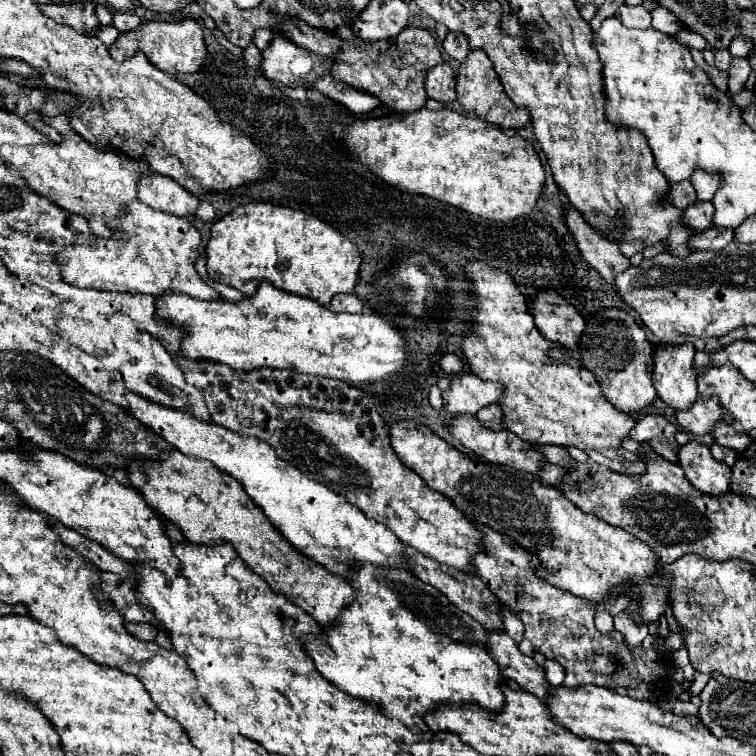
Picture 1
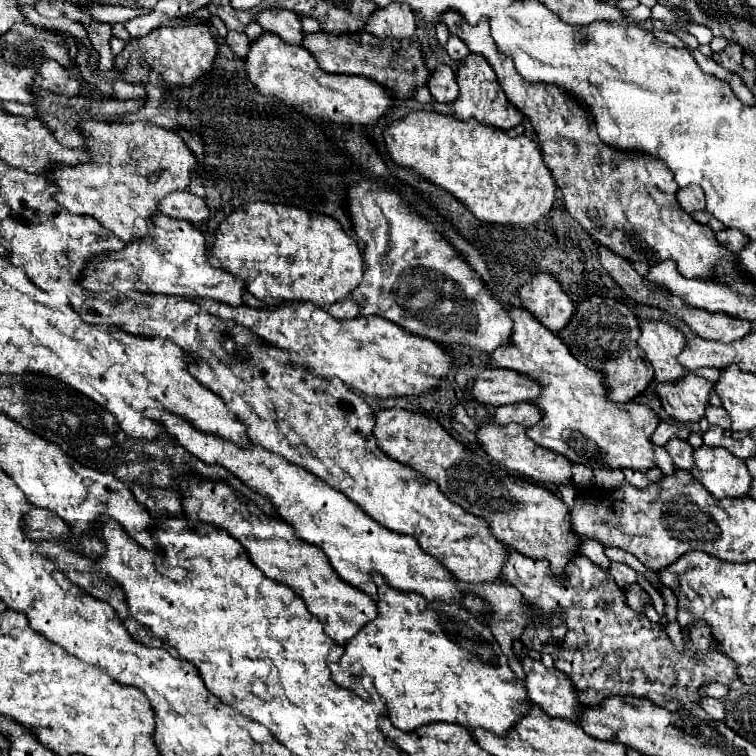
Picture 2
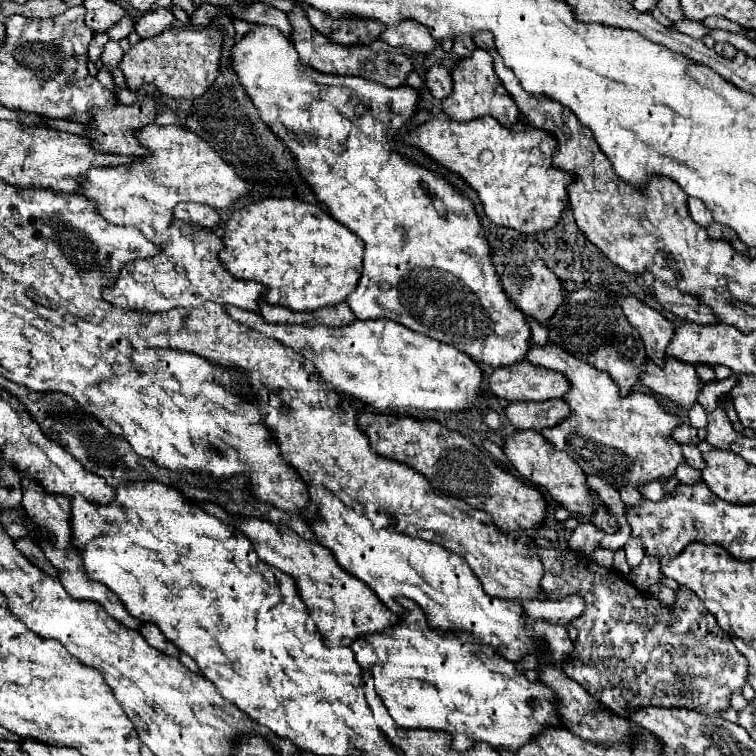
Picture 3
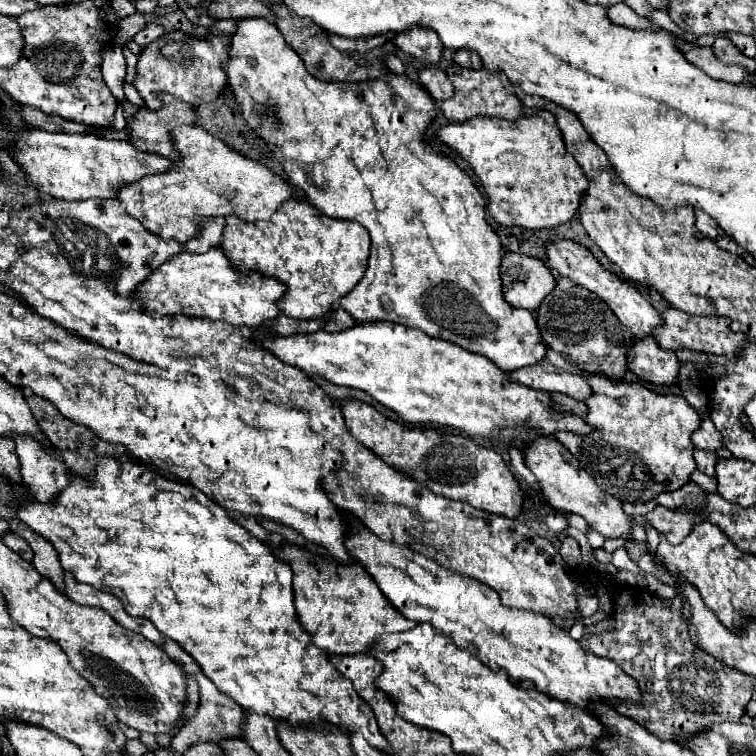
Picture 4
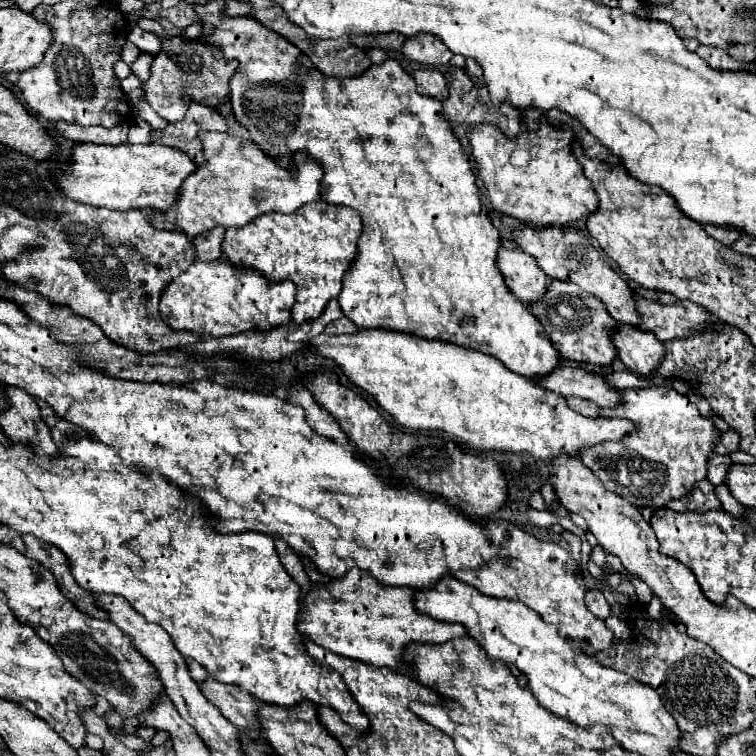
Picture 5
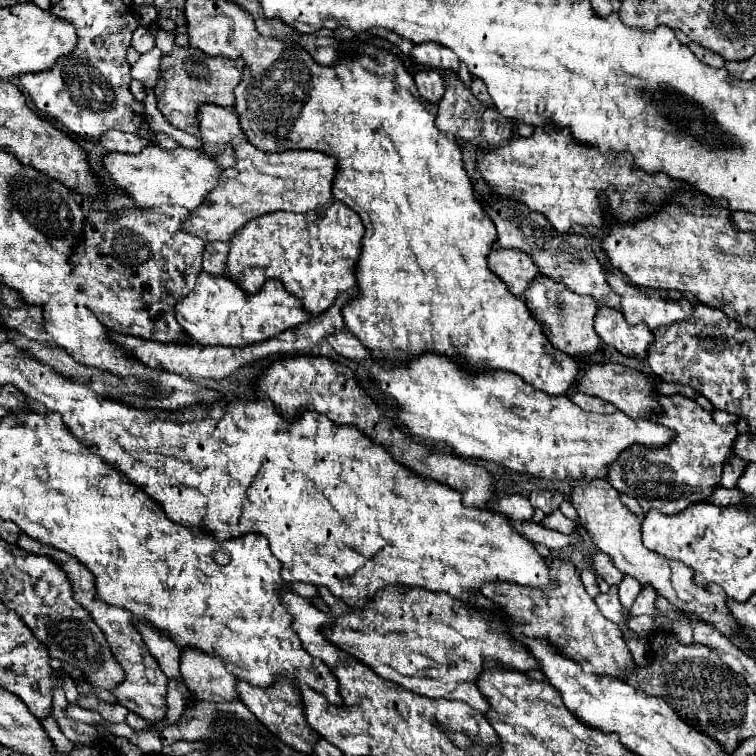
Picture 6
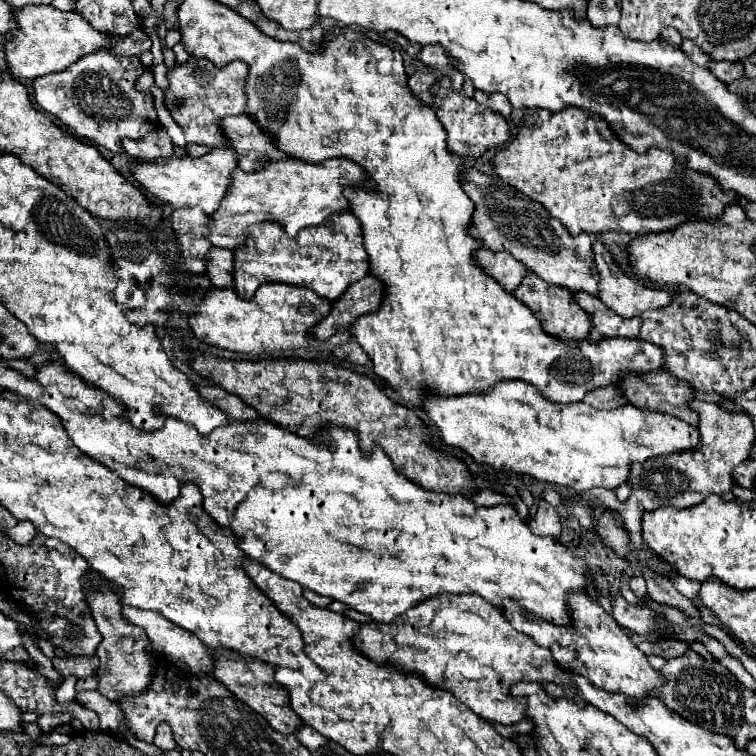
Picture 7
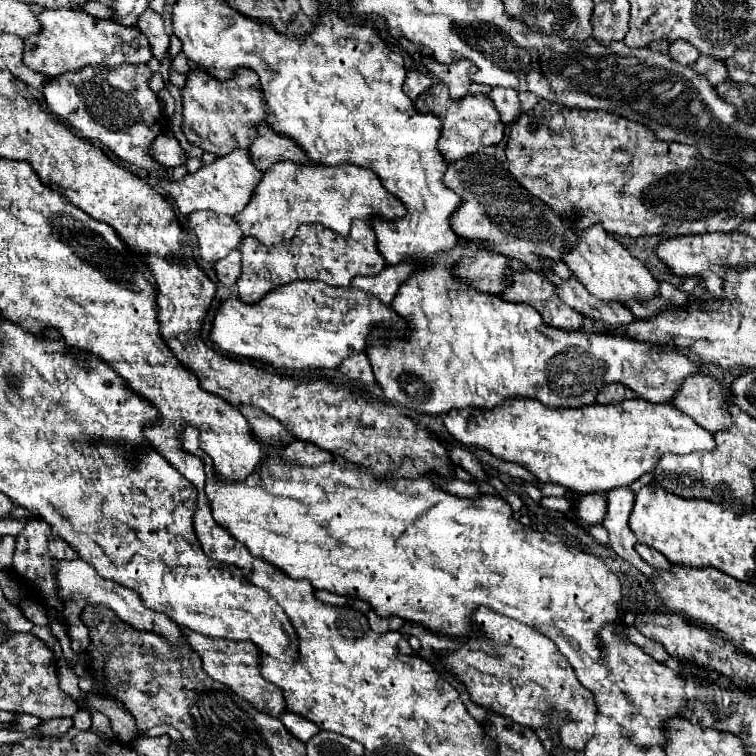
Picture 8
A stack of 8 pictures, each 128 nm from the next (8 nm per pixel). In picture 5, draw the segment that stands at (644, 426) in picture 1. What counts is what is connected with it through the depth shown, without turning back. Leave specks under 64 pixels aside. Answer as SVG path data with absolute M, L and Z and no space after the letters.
M726 430L720 434L720 440L714 444L716 454L730 454L738 450L738 436L732 430Z

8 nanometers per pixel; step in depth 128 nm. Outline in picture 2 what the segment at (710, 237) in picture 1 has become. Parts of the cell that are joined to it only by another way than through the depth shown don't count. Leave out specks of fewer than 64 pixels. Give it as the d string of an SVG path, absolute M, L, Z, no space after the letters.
M724 228L716 233L716 239L728 248L730 252L740 252L749 241L742 232L733 228Z

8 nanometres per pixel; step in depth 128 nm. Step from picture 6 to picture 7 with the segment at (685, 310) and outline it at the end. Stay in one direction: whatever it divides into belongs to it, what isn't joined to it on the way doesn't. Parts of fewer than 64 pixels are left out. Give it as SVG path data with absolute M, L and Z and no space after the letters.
M594 242L592 250L594 250L594 262L596 262L596 268L598 268L598 276L600 276L600 300L604 300L604 304L608 308L612 308L618 316L634 318L634 316L640 316L646 310L664 308L664 306L668 306L672 302L672 294L668 294L664 290L650 290L650 288L642 286L638 278L624 274L614 264L610 252L606 250L606 246L602 242Z

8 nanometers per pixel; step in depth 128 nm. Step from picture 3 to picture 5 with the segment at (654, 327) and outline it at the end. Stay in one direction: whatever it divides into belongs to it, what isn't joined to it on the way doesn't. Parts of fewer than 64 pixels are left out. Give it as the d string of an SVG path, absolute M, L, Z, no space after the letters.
M522 226L514 232L516 244L534 256L540 264L540 268L554 280L564 280L564 282L574 282L582 290L598 296L604 304L610 316L620 322L620 324L630 324L638 326L640 324L640 314L636 310L636 300L634 292L628 286L624 278L620 278L608 262L598 254L598 250L592 246L590 238L584 236L580 230L570 230L570 228L530 228Z

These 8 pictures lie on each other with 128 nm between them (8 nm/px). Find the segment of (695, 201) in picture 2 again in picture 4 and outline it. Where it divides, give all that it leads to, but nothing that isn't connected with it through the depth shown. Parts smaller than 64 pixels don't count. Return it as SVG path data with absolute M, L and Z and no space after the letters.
M694 210L694 214L696 214L696 228L698 228L704 236L708 236L708 238L712 238L712 240L716 240L718 236L722 236L722 234L724 234L724 232L722 232L722 228L716 224L716 220L712 220L706 212Z

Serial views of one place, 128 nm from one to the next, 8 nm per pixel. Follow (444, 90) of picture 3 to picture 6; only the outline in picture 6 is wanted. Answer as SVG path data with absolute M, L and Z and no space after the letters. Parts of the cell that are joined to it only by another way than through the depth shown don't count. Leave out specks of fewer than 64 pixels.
M422 70L414 76L414 82L418 86L418 92L424 100L438 104L444 96L444 82L442 76L436 70Z

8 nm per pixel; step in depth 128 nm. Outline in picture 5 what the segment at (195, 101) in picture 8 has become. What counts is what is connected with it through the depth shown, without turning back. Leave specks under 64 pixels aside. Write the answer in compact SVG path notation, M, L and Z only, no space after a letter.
M174 36L164 40L162 50L154 54L150 78L142 84L144 98L164 120L176 122L184 118L188 102L192 100L206 106L218 106L224 102L224 98L230 94L230 78L236 68L236 60L226 60L216 46Z

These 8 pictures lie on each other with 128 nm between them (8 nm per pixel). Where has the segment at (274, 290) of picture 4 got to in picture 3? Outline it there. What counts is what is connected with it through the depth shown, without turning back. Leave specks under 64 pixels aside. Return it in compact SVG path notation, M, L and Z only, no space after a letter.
M172 220L168 228L168 242L160 246L160 252L152 258L126 262L116 282L102 290L102 296L114 306L142 312L166 312L178 306L198 308L206 300L222 306L232 304L242 310L258 310L258 300L264 296L264 286L254 280L238 280L228 274L218 262L220 248L222 240L212 234L212 230Z

